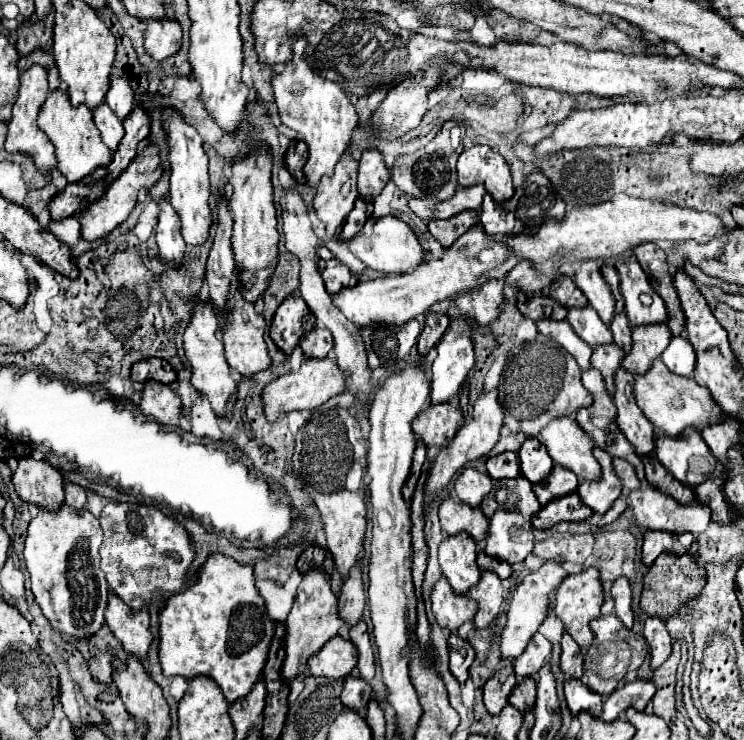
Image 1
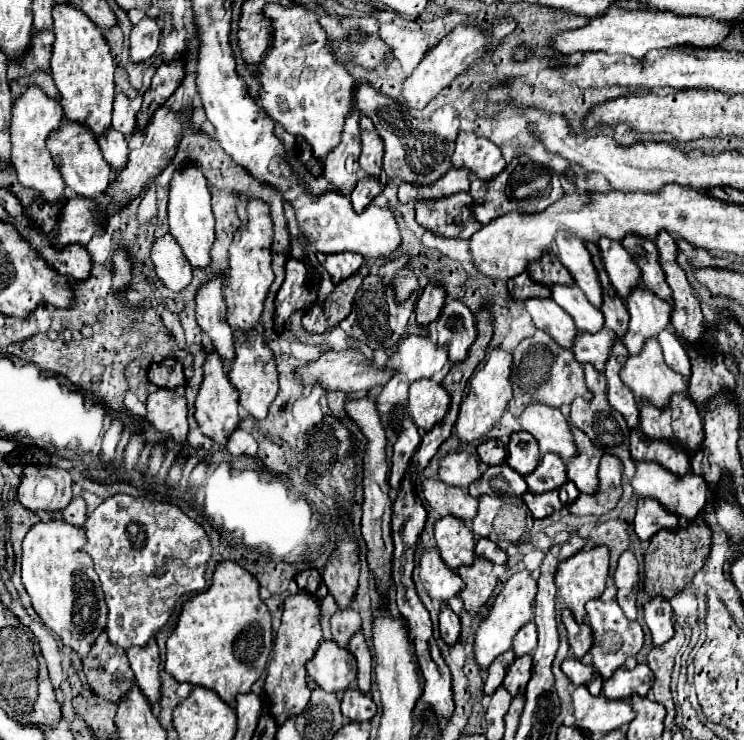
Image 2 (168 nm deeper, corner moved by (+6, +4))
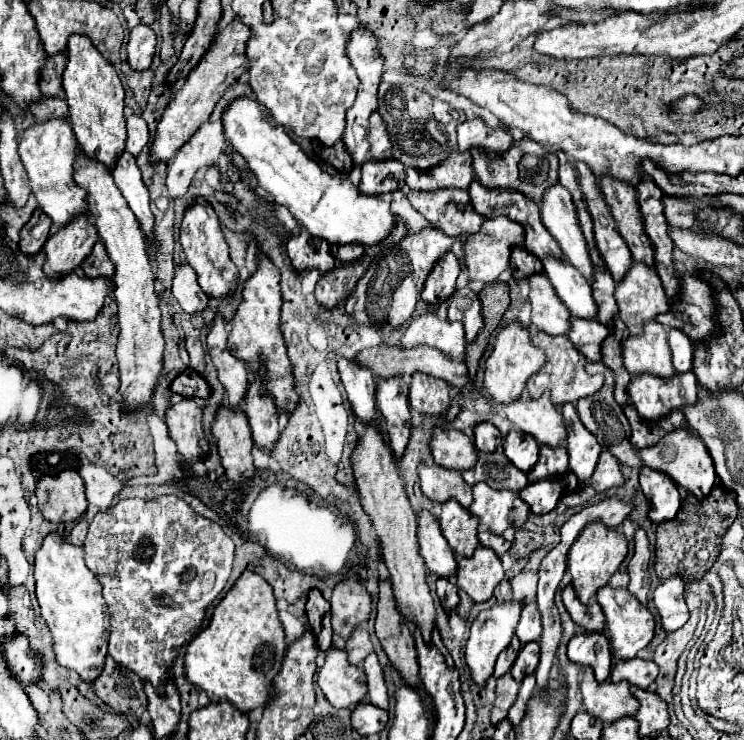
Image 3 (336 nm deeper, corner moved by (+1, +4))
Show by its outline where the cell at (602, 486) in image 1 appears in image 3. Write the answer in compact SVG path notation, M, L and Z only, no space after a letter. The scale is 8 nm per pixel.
M565 404L561 408L561 414L563 414L563 420L565 420L565 428L567 428L569 470L581 482L585 482L593 474L593 468L595 468L599 454L601 454L601 446L595 440L595 436L591 436L587 432L587 428L581 424L579 414L575 410L575 404Z

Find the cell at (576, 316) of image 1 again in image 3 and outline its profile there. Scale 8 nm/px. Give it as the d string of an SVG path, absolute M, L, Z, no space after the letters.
M545 258L543 270L547 278L551 280L557 296L563 300L563 304L569 308L569 312L577 318L595 318L597 316L597 304L591 296L589 282L573 268L573 264L567 262L567 258L551 260Z

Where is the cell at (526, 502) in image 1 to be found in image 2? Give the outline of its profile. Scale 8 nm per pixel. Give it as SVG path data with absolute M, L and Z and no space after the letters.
M498 464L498 466L488 466L482 474L482 478L476 484L470 484L468 492L474 498L480 498L482 494L488 496L512 496L520 498L526 494L526 482L524 478L514 472L508 464Z

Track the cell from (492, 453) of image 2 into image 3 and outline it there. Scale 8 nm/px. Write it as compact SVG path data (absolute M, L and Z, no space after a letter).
M479 422L473 426L473 442L479 452L495 452L497 446L501 446L503 436L493 424Z

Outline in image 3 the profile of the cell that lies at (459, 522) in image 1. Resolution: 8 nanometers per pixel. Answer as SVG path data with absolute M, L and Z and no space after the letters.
M419 464L417 474L419 474L421 490L427 498L431 498L435 502L445 502L449 498L457 498L461 502L461 506L465 506L465 508L467 508L467 504L471 504L471 500L473 500L471 486L465 484L465 480L461 478L461 472L441 468L439 464Z

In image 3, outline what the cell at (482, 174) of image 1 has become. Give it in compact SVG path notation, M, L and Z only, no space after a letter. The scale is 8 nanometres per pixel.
M481 118L461 122L457 126L457 140L461 152L481 146L489 154L503 154L513 144L513 136L507 128L491 128Z

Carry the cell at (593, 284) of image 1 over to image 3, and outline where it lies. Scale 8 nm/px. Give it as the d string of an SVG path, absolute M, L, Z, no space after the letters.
M559 182L549 186L539 200L541 220L551 236L561 246L565 258L587 278L593 278L593 264L587 252L587 242L581 234L579 218L571 202L571 194Z

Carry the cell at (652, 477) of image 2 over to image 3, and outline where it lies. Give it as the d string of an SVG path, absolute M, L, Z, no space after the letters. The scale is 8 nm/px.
M675 428L665 438L661 438L657 444L643 448L639 456L645 466L669 474L677 482L677 486L695 494L699 500L705 498L715 484L713 460L709 456L709 450L705 448L705 442L697 436L697 432L693 432L693 428Z

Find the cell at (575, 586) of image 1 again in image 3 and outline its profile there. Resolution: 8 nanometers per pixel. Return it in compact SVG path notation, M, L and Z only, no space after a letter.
M595 520L591 524L587 524L587 528L581 530L581 534L577 536L575 544L569 550L569 562L567 568L573 576L573 588L577 592L577 598L587 604L589 598L609 582L609 578L613 576L613 572L619 568L619 564L625 560L627 554L627 538L623 534L619 534L615 528L605 526L601 520Z

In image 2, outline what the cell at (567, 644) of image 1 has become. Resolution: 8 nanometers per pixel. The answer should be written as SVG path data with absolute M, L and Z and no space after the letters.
M570 610L562 612L562 624L568 632L568 644L572 650L572 658L582 658L592 646L592 632L586 624L576 624Z

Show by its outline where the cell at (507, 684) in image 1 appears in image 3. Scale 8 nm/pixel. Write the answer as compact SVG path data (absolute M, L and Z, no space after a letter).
M513 636L509 648L505 648L505 650L499 654L499 658L497 658L497 664L495 664L495 678L503 676L505 672L511 670L513 662L515 662L515 658L517 658L517 654L519 654L519 650L521 650L521 642L517 640L517 636Z

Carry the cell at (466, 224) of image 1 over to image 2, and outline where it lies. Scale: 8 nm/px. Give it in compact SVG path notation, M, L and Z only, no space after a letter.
M468 192L416 202L416 222L442 238L470 238L482 226L472 216L472 196Z

